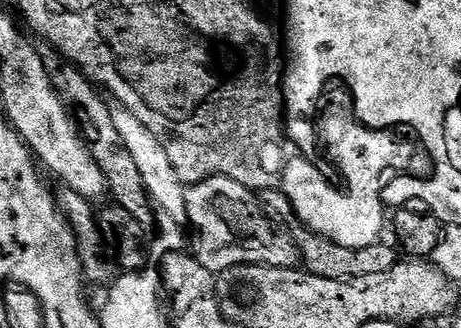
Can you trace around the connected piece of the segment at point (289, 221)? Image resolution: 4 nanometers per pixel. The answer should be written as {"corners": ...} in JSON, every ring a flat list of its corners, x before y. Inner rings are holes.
{"corners":[[274,187,259,191,257,197,263,212,267,216,278,222,280,220,287,226,282,225,296,244,303,269,307,273,315,274,321,278,359,278,360,276,372,276,376,272,388,272,388,268,394,266,396,255,394,255,395,247,393,245,390,247,379,244,368,248,360,248,359,250,349,250,348,248,341,248,335,242,307,229,295,214,291,201,288,200,286,194,280,188]]}

